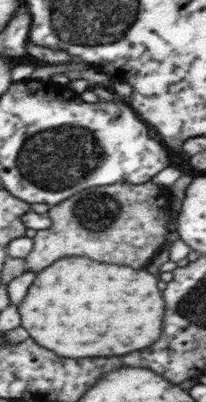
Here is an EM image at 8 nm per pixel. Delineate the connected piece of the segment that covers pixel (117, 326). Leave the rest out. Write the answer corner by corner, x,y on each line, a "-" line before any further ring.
63,258
63,262
55,262
55,266
47,266
47,270
43,270
43,274
35,274
33,284
27,290
27,298
19,304
19,316
21,316
21,326
29,332
31,338
35,338
35,342
39,342
39,346
47,346
47,350
63,356
63,358
91,358
91,356
121,356
133,350
141,350
149,344
153,344
159,334
161,334
161,320
165,318
166,306
163,302
163,290
159,290
159,274
151,274
151,270
133,270
129,266
115,266
115,264
99,264
93,262
89,258

